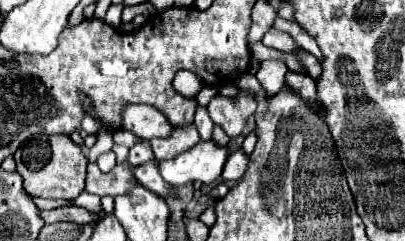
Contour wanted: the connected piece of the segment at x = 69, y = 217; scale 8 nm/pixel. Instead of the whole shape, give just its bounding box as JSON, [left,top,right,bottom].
[40,206,100,224]

